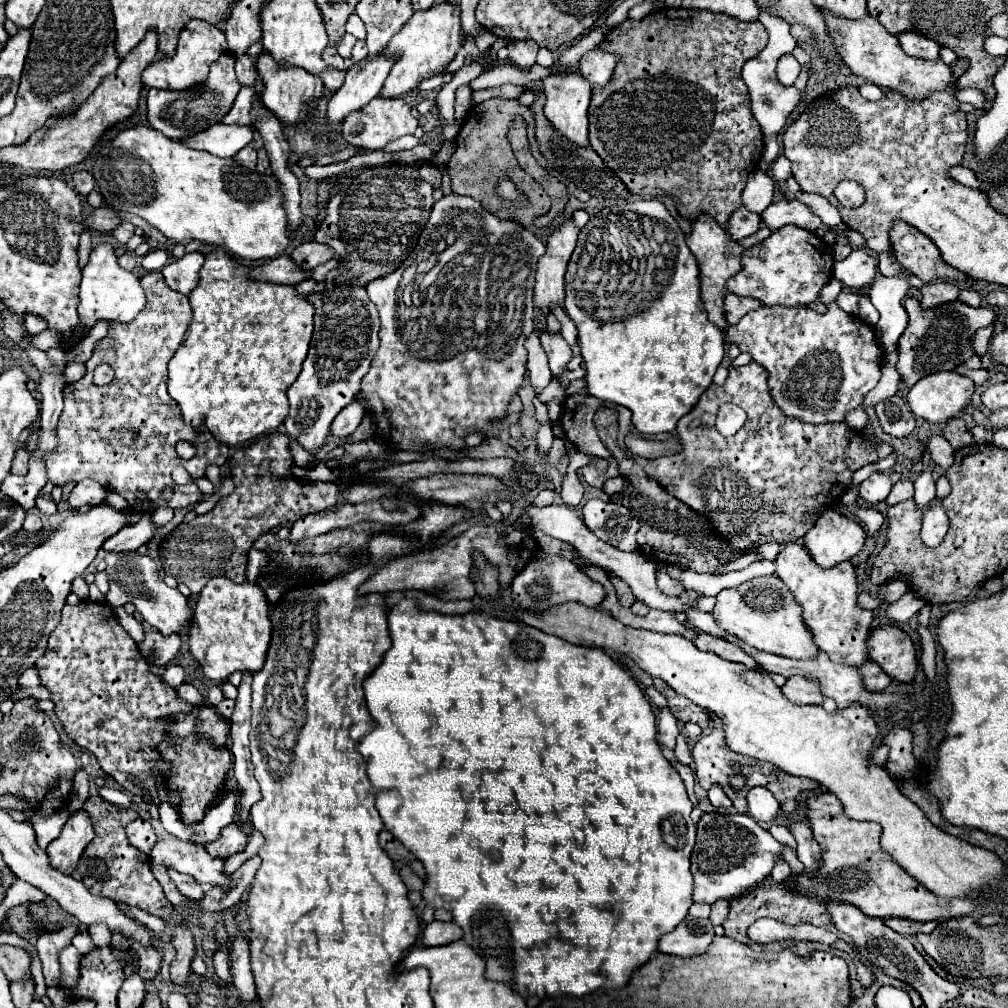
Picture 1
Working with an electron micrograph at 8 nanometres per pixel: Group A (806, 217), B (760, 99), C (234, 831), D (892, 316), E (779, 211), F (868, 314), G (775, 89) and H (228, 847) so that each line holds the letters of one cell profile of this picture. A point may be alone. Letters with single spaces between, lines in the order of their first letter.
A E
B G
C H
D
F

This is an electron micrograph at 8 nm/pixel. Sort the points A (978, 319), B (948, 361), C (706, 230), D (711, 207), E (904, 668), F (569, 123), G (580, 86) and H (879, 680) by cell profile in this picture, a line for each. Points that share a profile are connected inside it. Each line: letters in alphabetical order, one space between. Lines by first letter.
A B
C
D
E
F G
H

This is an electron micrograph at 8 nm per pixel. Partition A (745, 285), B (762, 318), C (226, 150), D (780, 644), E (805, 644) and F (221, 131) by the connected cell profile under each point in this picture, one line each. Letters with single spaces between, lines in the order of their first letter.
A
B
C F
D E

